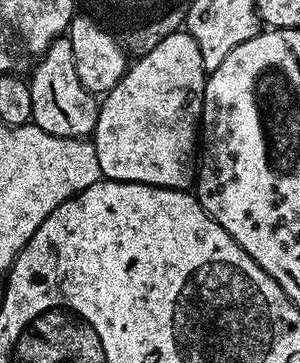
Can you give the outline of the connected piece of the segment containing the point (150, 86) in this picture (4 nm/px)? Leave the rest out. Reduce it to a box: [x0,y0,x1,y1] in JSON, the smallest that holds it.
[94,30,205,189]

